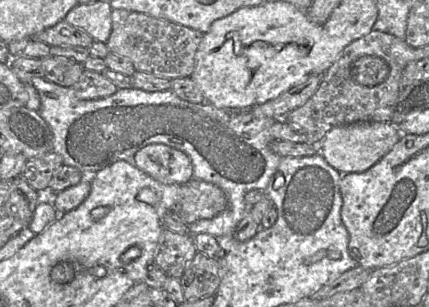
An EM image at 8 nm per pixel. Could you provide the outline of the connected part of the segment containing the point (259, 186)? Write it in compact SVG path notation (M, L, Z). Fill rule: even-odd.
M33 78L30 84L37 90L41 105L39 108L39 114L46 121L53 134L53 151L59 154L63 159L63 164L67 166L74 166L79 169L85 177L89 177L90 181L94 177L95 173L102 170L103 168L120 160L128 161L133 163L133 157L135 153L141 148L149 144L165 144L169 147L175 148L187 154L193 165L193 178L202 180L208 183L212 183L218 186L225 194L228 200L228 205L225 210L213 217L212 219L201 219L188 226L189 234L197 235L205 233L214 237L232 235L238 224L244 219L244 217L250 212L250 207L245 201L245 195L251 190L265 191L271 177L278 172L278 166L281 158L279 155L274 153L270 147L274 141L271 135L271 127L275 123L276 119L273 118L257 118L254 116L252 109L227 109L217 108L210 103L195 104L185 101L179 98L171 89L165 91L148 92L141 89L129 88L129 89L118 89L113 95L101 98L97 100L80 100L75 95L75 91L72 87L63 87L43 78Z

